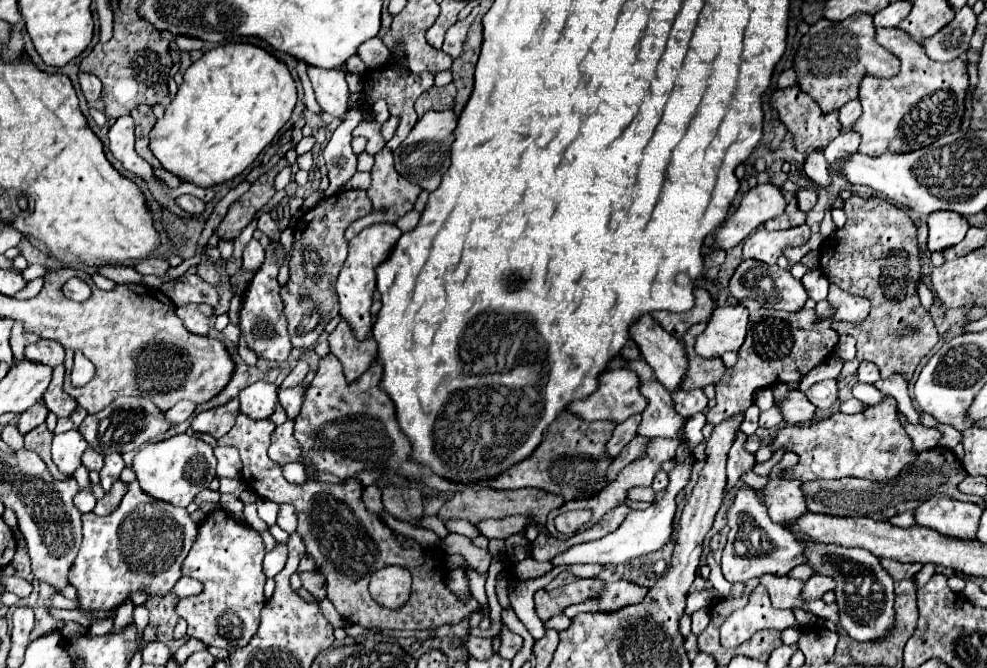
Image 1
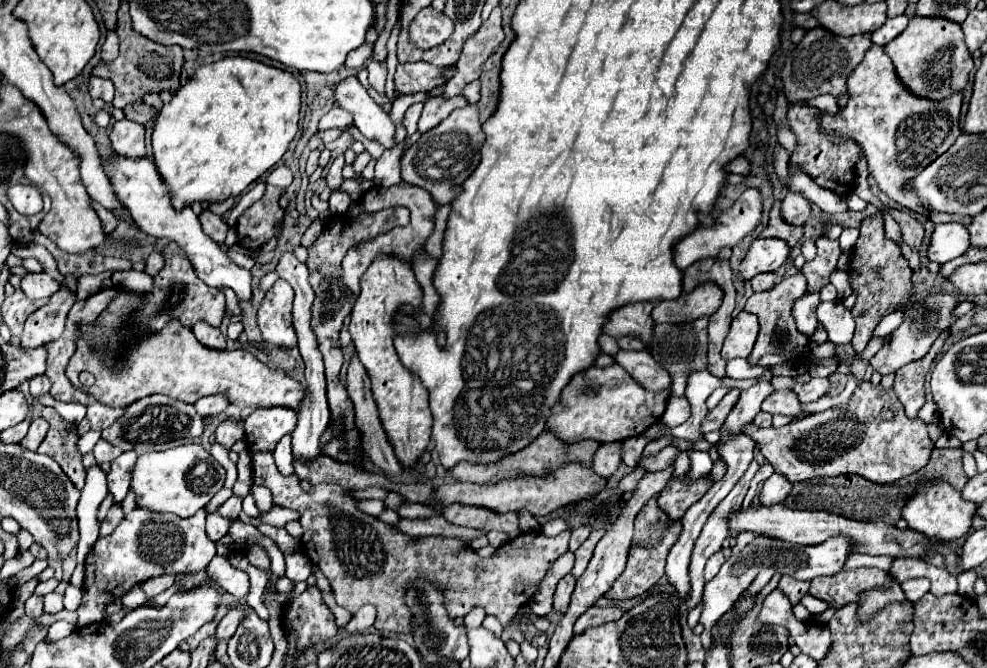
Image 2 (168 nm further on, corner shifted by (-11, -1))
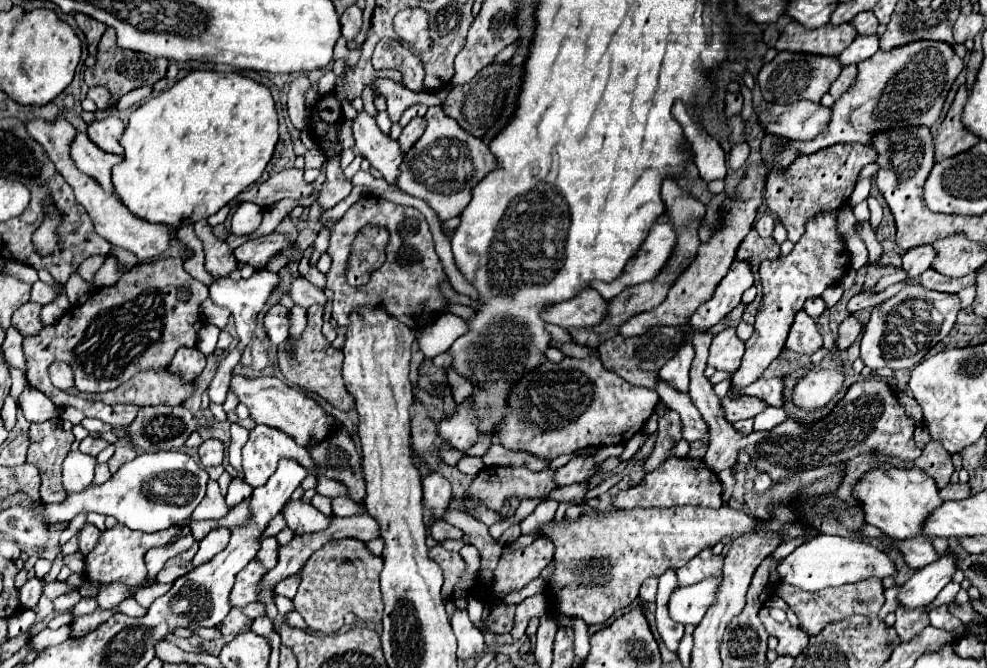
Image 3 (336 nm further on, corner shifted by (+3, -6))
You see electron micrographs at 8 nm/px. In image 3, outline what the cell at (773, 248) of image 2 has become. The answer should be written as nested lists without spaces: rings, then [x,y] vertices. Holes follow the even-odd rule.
[[[735,260],[727,272],[727,276],[717,284],[713,296],[703,302],[691,316],[691,328],[705,332],[723,320],[739,302],[741,294],[753,286],[755,278],[747,262]]]

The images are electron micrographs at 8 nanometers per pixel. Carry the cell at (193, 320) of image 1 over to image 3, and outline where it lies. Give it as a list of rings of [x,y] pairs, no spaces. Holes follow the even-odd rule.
[[[181,348],[181,352],[177,352],[177,356],[173,358],[169,372],[179,376],[181,382],[189,384],[201,374],[203,368],[205,368],[205,356],[201,356],[197,348]]]

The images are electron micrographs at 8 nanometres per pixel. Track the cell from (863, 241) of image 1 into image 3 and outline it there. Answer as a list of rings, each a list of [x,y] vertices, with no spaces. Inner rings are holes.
[[[847,316],[847,318],[843,320],[843,324],[839,326],[837,346],[843,348],[843,350],[849,348],[851,342],[855,342],[855,338],[859,336],[859,332],[861,332],[861,324],[859,324],[859,320],[857,320],[855,316]]]

